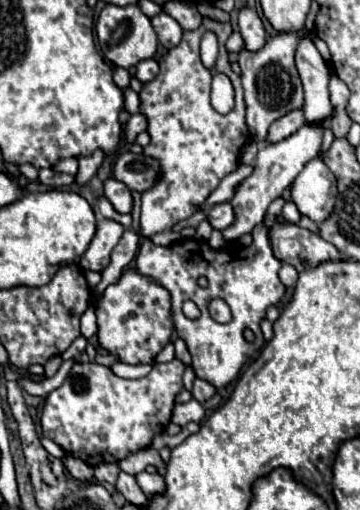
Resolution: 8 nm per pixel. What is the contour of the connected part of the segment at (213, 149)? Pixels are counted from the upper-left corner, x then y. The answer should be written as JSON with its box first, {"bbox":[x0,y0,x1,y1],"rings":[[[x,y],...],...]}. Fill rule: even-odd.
{"bbox":[139,17,249,237],"rings":[[[203,17],[199,29],[185,31],[181,43],[161,57],[159,75],[153,81],[145,83],[139,93],[139,113],[147,117],[147,133],[151,133],[151,143],[143,149],[143,153],[157,159],[161,165],[157,183],[143,193],[139,229],[143,237],[159,231],[171,231],[179,221],[193,215],[197,211],[197,205],[207,199],[219,181],[225,175],[233,173],[239,165],[239,149],[249,141],[249,131],[245,125],[241,77],[231,71],[227,51],[223,47],[231,33],[231,23]],[[207,29],[215,31],[219,39],[219,57],[213,69],[207,69],[199,59],[199,39]],[[213,73],[225,73],[235,87],[237,105],[227,115],[219,115],[209,103]]]}

